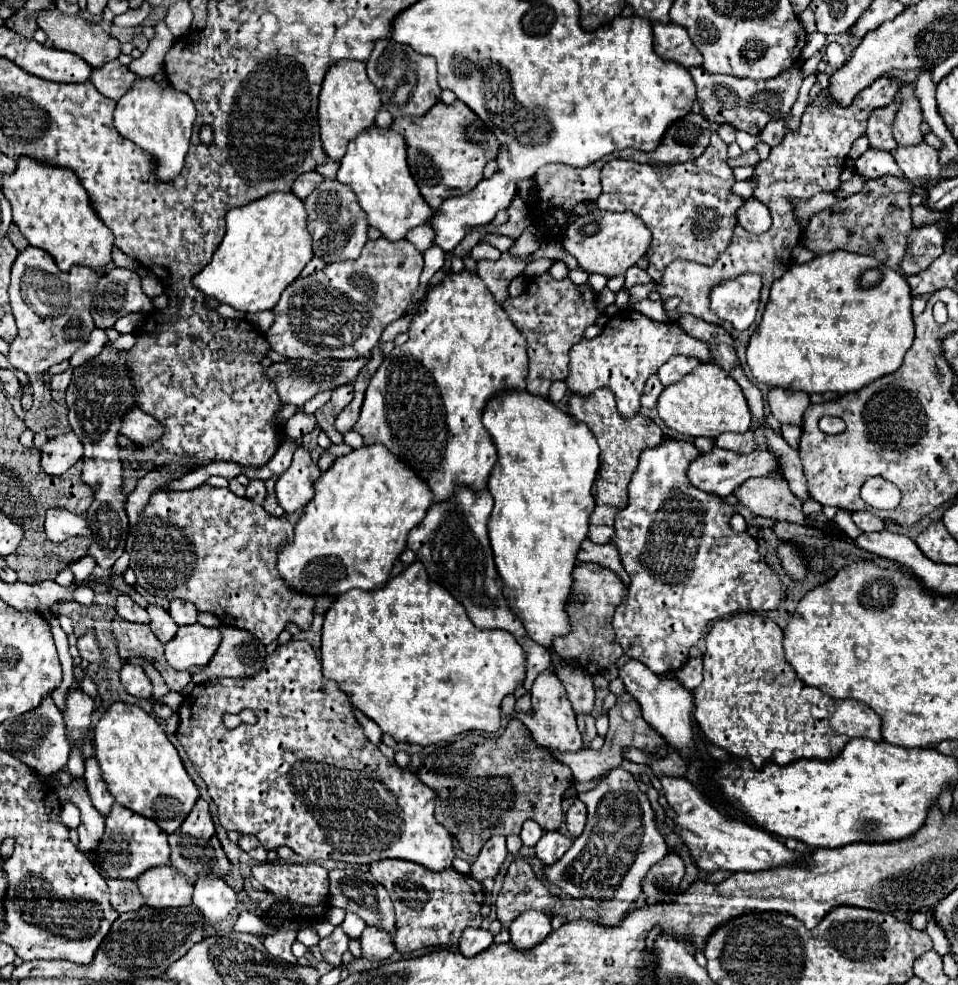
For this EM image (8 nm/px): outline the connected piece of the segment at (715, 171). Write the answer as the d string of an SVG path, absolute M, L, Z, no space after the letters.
M719 139L705 149L705 153L697 159L679 165L639 165L625 159L607 161L601 169L601 195L597 199L597 207L605 211L631 211L645 221L645 225L653 233L653 243L647 251L649 267L647 273L653 281L659 281L663 269L675 259L689 259L701 265L713 265L721 251L727 249L733 229L737 225L737 209L743 205L743 199L733 193L733 169L727 165L727 143L723 145Z

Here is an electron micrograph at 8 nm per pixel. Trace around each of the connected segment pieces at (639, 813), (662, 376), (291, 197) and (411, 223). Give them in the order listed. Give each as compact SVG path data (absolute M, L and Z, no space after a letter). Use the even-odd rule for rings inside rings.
M621 767L609 771L593 791L579 793L579 799L587 805L589 811L585 831L573 841L563 859L559 859L555 865L545 867L545 877L549 883L561 887L563 893L573 899L599 899L593 901L593 909L601 911L599 921L603 925L619 925L627 913L637 909L637 901L641 897L641 881L647 869L653 863L661 861L669 851L655 827L653 809L647 795L639 789L633 775ZM603 877L611 877L607 879L607 885ZM603 901L619 903L605 907Z
M677 355L677 357L671 357L667 363L663 363L657 371L657 377L659 381L663 383L663 387L669 387L673 383L677 383L679 379L683 379L689 371L693 371L695 367L699 365L699 361L695 357L683 357L683 355Z
M269 193L245 207L231 209L225 219L227 233L223 243L217 247L211 263L195 275L195 287L245 313L273 309L281 291L313 259L303 201L295 193Z
M371 125L349 143L337 173L337 179L355 191L359 205L367 213L369 225L377 227L389 241L403 239L409 229L427 223L435 213L427 207L409 173L405 149L407 143L401 133L395 133L391 127L381 129Z

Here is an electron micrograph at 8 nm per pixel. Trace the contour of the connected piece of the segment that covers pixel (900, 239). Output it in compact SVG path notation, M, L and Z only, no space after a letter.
M891 175L871 179L863 185L859 193L841 199L829 209L817 213L803 233L803 245L815 255L823 255L839 249L871 255L871 257L877 255L877 259L883 265L891 269L899 269L899 263L907 251L907 235L913 227L909 197L913 195L915 189L921 187L923 185L915 185L915 181L907 181L903 177L891 177Z

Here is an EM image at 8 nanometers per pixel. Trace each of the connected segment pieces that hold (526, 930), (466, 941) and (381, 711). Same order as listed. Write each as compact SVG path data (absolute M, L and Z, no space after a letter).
M527 911L511 923L511 943L519 949L539 945L551 933L551 917L539 911Z
M467 927L467 929L463 931L463 935L461 935L459 951L461 951L465 957L473 957L473 955L485 951L491 943L493 943L493 935L491 935L487 929Z
M419 561L409 565L401 575L389 579L387 585L383 585L381 589L375 589L375 591L353 589L353 591L339 595L333 601L333 605L325 613L325 623L323 623L321 663L323 663L323 675L327 679L337 681L339 687L351 695L353 707L357 707L367 717L371 717L381 727L381 731L393 735L395 741L415 743L415 745L433 745L433 743L447 741L463 731L473 731L473 729L495 733L501 727L501 701L503 701L503 697L515 693L515 689L519 685L523 685L523 681L525 681L525 657L523 657L523 649L519 647L515 637L511 633L499 631L499 629L493 629L493 631L477 629L469 621L463 605L459 601L455 601L455 597L451 597L451 593L447 593L447 589L443 589L439 583L431 581L427 577L427 571L423 569L423 565Z

